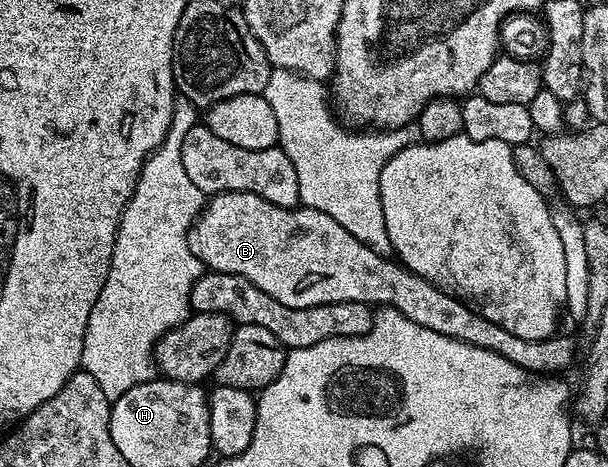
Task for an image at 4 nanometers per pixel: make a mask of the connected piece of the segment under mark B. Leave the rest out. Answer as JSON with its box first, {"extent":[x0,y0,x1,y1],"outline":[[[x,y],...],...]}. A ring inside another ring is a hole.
{"extent":[188,192,577,374],"outline":[[[219,192],[206,199],[205,207],[197,213],[188,238],[193,253],[200,258],[208,271],[247,278],[247,282],[259,286],[263,294],[271,294],[271,298],[275,298],[275,302],[283,302],[283,306],[310,308],[335,302],[363,302],[370,306],[394,308],[411,318],[411,322],[427,326],[427,330],[447,334],[449,338],[462,340],[483,350],[491,350],[495,354],[503,354],[503,358],[515,362],[530,374],[561,374],[557,372],[567,371],[573,364],[573,355],[577,352],[576,342],[569,336],[561,336],[562,334],[551,335],[545,340],[515,338],[515,334],[483,318],[476,308],[454,293],[444,288],[436,288],[430,280],[419,278],[396,259],[385,260],[389,258],[359,242],[359,238],[339,226],[339,222],[335,222],[331,214],[318,208],[284,208],[275,206],[275,202],[267,202],[267,198],[259,198],[259,194]]]}

